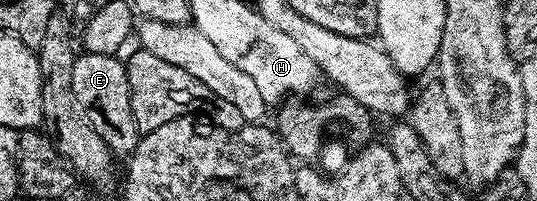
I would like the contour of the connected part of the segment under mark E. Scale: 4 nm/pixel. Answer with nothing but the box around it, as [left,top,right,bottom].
[74,51,141,156]

